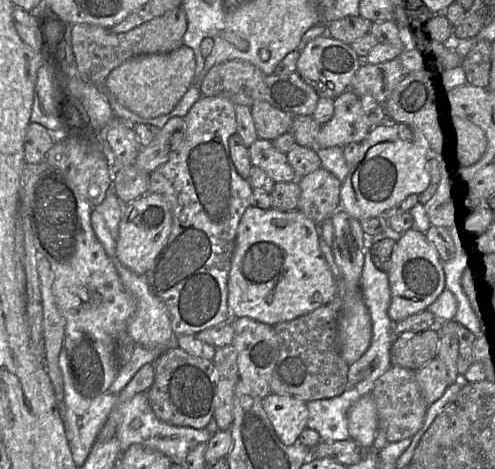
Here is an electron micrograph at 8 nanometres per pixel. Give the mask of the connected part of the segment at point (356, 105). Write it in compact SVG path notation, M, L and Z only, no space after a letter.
M349 88L334 99L334 114L321 126L313 149L361 143L370 130L360 97Z

